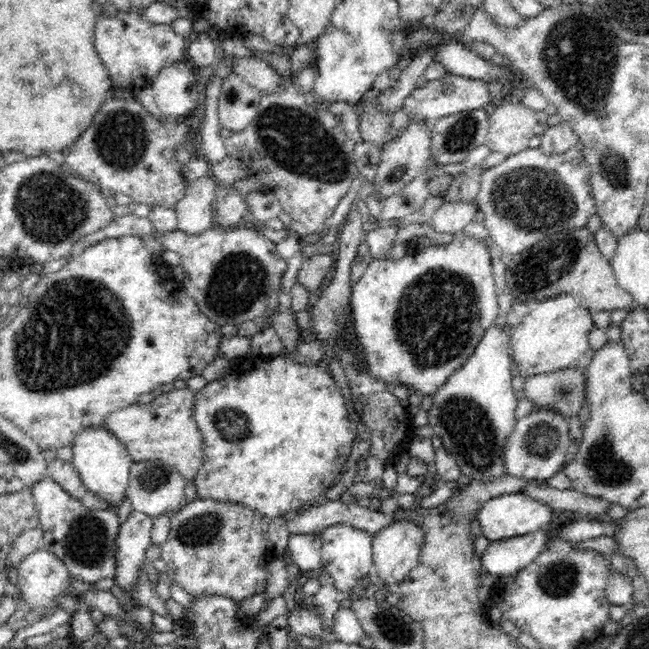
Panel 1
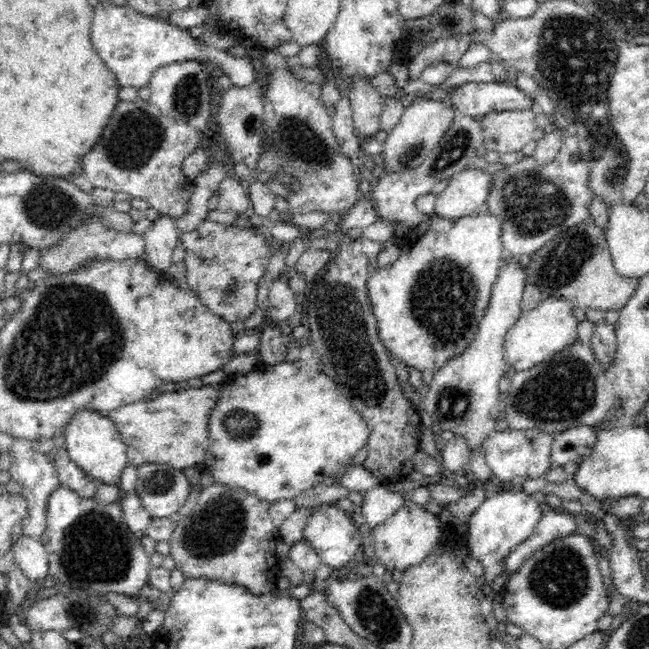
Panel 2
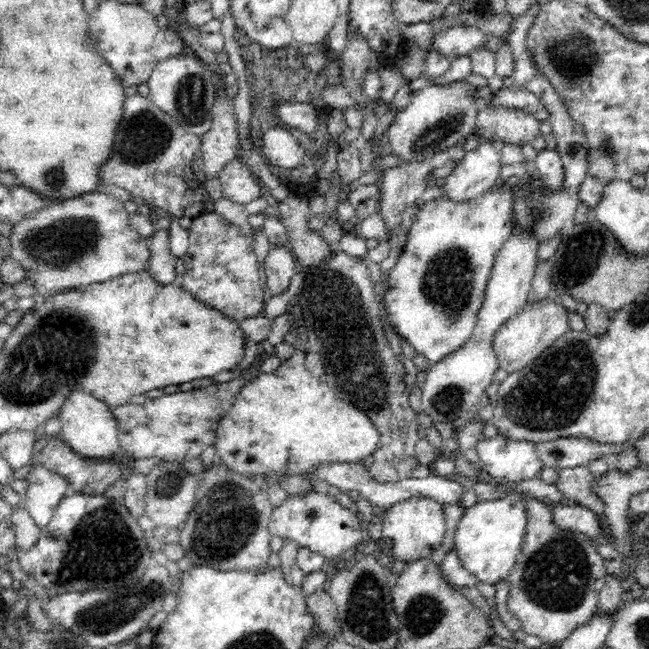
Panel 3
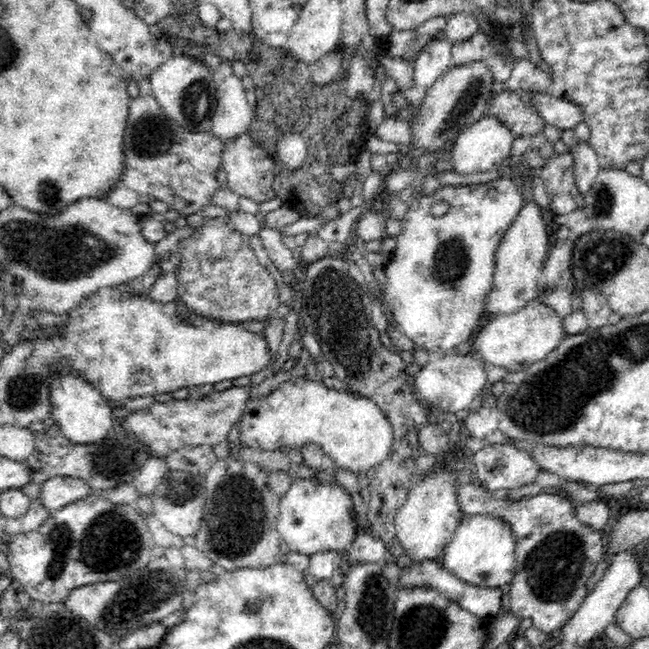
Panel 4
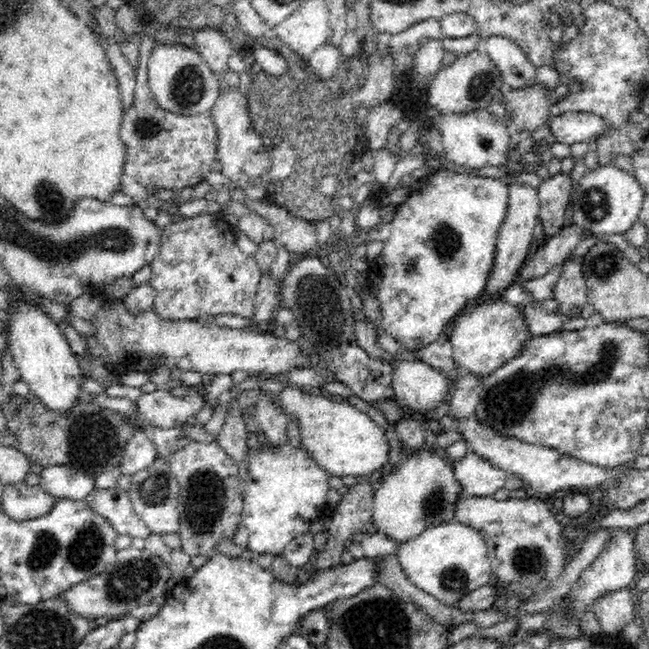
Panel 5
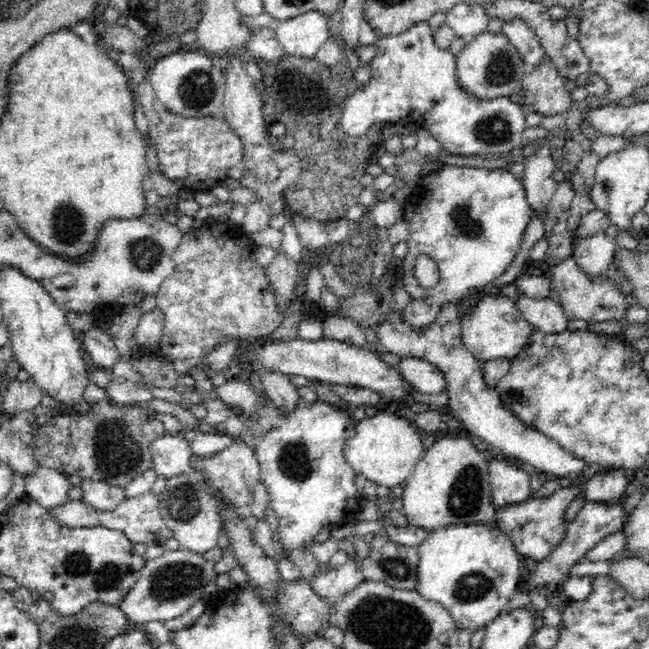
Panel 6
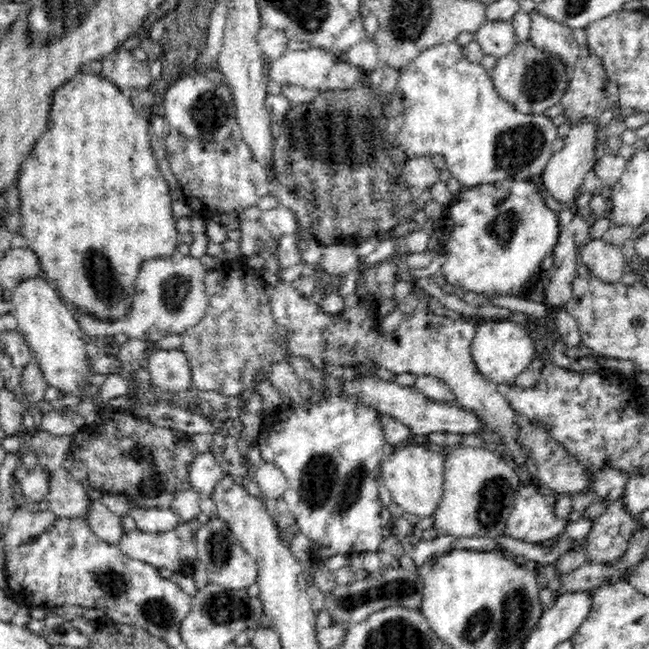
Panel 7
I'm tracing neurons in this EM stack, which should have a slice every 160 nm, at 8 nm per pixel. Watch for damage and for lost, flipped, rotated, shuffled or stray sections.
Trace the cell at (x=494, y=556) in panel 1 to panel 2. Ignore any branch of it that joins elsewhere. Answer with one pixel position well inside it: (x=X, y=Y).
(x=554, y=524)

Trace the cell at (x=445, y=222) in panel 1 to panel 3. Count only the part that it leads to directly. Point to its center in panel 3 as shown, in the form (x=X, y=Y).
(x=480, y=172)

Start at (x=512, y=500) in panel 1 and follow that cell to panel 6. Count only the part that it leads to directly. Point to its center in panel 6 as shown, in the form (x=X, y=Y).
(x=473, y=571)

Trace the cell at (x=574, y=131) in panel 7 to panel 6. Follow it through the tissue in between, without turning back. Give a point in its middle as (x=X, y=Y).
(x=540, y=186)

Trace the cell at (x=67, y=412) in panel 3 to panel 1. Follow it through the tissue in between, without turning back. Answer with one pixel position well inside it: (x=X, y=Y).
(x=104, y=465)

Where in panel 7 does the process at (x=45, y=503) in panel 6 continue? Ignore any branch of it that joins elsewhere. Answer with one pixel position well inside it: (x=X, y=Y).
(x=106, y=526)

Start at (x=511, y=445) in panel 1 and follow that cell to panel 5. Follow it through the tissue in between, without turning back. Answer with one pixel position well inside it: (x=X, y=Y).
(x=477, y=477)

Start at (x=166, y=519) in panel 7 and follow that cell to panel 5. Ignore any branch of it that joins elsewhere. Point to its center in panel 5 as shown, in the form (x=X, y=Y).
(x=61, y=482)

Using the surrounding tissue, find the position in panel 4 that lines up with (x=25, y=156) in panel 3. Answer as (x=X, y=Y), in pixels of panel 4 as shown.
(x=21, y=155)

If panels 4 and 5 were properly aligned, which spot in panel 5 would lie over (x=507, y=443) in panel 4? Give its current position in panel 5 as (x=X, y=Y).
(x=480, y=445)

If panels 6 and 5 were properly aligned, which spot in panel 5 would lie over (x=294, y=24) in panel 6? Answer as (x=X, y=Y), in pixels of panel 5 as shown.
(x=288, y=21)

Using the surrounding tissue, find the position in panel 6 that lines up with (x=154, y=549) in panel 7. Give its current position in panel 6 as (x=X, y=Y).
(x=122, y=522)

